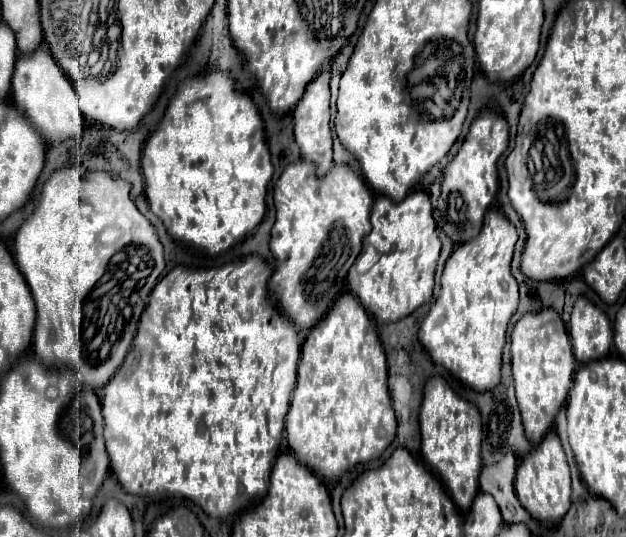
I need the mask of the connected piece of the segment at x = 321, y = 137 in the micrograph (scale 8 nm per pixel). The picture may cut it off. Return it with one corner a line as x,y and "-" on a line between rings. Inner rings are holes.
324,69
310,81
306,87
306,93
302,95
302,101
294,107
294,137
300,147
300,153
304,159
314,161
318,165
318,175
324,175
332,167
332,135
330,135
330,71

